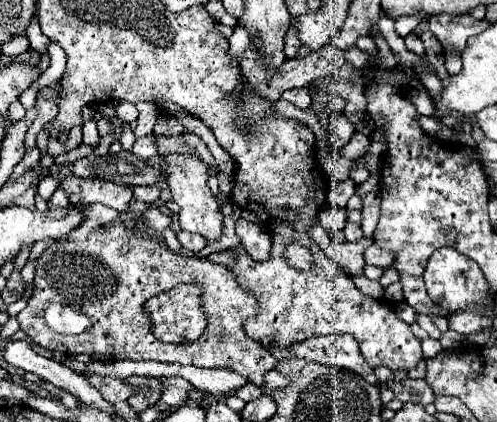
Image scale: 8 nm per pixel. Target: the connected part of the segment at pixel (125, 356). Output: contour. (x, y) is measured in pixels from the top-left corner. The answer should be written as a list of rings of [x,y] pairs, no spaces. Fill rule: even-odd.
[[[150,206],[142,218],[142,232],[138,226],[128,230],[124,224],[112,224],[108,228],[98,226],[86,240],[60,238],[52,242],[36,260],[32,296],[28,298],[26,308],[16,316],[22,332],[38,346],[62,354],[98,354],[112,360],[158,360],[200,368],[232,368],[256,386],[262,386],[264,372],[274,370],[278,360],[244,332],[244,320],[258,312],[254,296],[246,294],[246,290],[238,286],[226,266],[214,264],[208,258],[180,256],[160,246],[162,238],[154,238],[152,230],[162,236],[170,222],[172,218],[168,214],[160,212],[158,206]],[[188,282],[200,286],[202,310],[208,324],[196,342],[178,346],[164,344],[152,336],[144,302],[176,284]],[[50,302],[70,304],[84,312],[92,320],[92,328],[76,336],[54,332],[44,320],[44,310]]]

